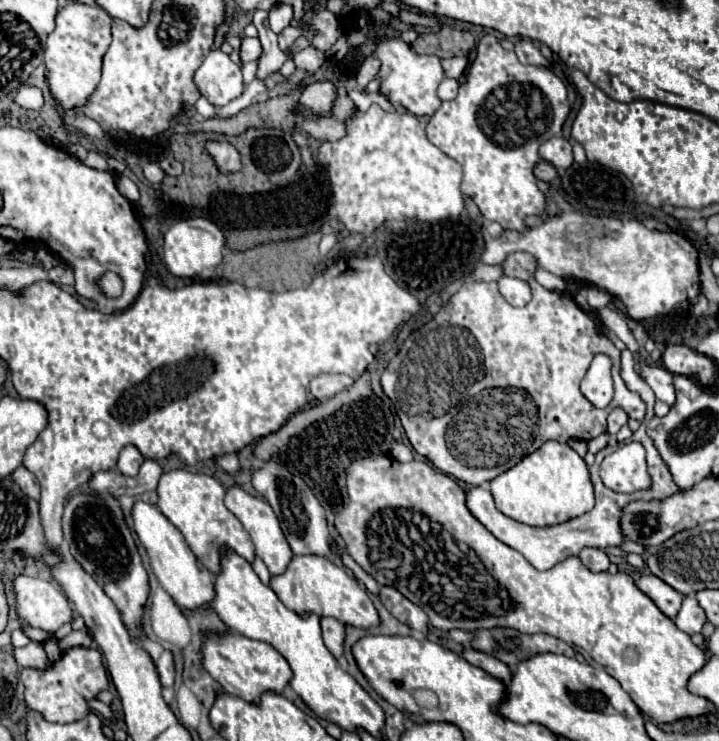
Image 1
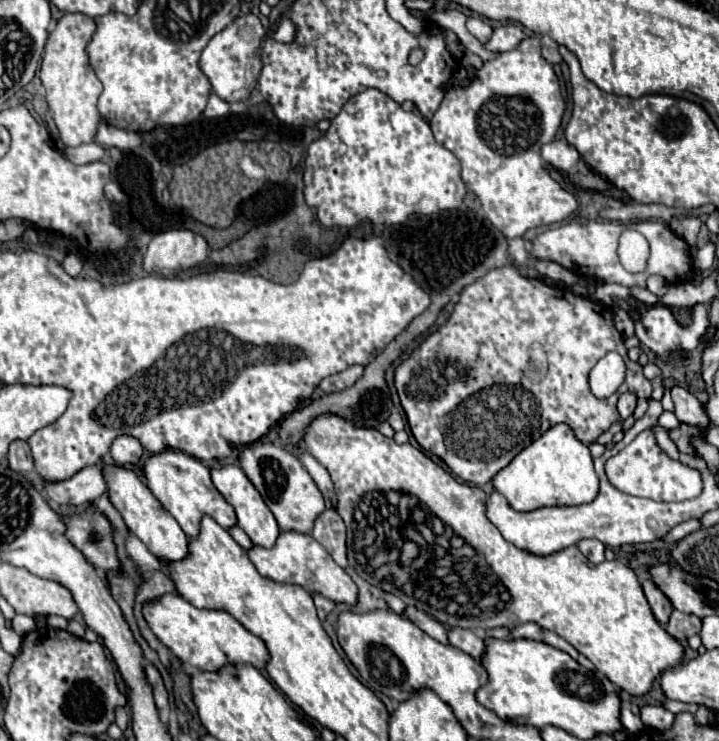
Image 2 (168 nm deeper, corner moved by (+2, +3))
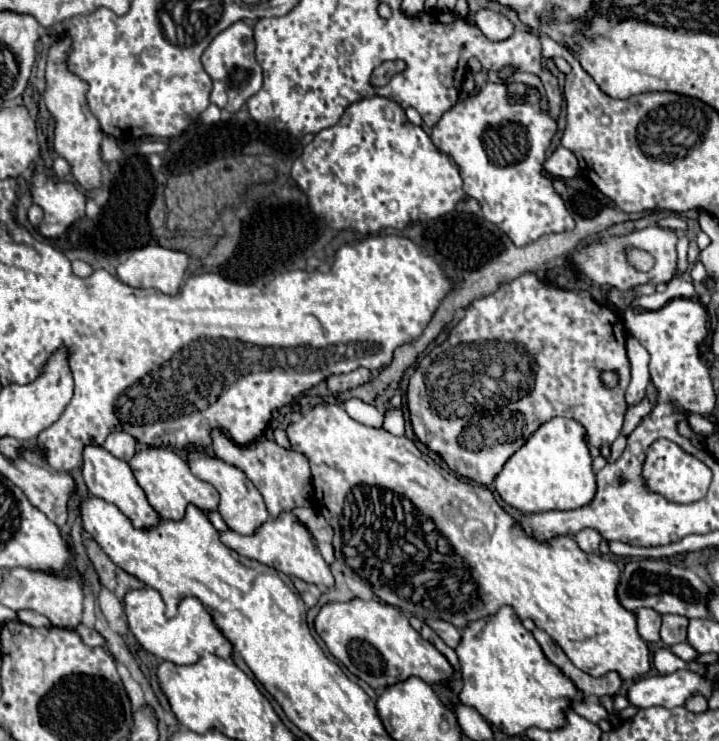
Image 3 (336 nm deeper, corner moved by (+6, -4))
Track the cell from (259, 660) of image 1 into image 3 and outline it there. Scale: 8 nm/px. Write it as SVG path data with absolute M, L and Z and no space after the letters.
M144 588L144 590L132 590L126 594L124 610L126 610L126 618L128 618L132 634L156 658L184 666L184 664L196 664L206 652L222 656L226 660L234 656L234 644L214 624L212 614L204 608L204 604L198 598L182 600L182 604L178 606L178 614L168 620L164 614L166 604L160 592L156 592L154 588Z

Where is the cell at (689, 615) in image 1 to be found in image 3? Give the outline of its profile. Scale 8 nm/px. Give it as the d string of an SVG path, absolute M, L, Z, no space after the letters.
M666 614L662 616L662 630L660 638L664 646L674 646L680 642L686 642L686 630L688 630L688 618Z

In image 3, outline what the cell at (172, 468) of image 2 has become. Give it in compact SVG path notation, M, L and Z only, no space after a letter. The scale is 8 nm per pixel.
M146 448L142 452L138 452L132 460L130 460L130 468L134 472L136 482L142 486L142 490L148 496L150 506L166 520L174 520L180 522L186 514L186 508L190 504L194 504L196 508L200 508L204 514L210 514L218 508L220 504L220 496L216 492L214 486L198 480L192 472L186 460L182 460L174 450L170 448Z

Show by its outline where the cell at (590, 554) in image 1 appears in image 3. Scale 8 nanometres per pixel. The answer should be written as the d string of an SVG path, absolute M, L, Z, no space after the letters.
M586 528L586 530L578 532L574 538L576 538L578 546L580 546L584 552L588 552L588 554L598 552L598 544L600 544L600 540L602 540L602 538L598 536L598 532L594 532L592 528Z

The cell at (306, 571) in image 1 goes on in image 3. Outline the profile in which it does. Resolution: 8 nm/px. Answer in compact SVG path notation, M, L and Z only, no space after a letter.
M284 512L278 518L270 518L252 536L240 536L234 530L228 530L228 532L220 532L220 540L228 548L238 552L240 556L258 560L258 562L262 562L262 564L266 564L270 568L276 568L276 570L284 572L290 578L300 578L300 580L304 580L308 584L316 584L316 586L322 584L326 588L334 586L334 576L330 572L330 566L320 556L320 550L316 548L314 538L306 530L306 526L300 524L298 518L292 512Z

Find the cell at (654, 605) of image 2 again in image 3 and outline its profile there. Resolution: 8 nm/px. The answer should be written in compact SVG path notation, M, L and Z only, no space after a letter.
M638 608L638 632L648 644L658 644L660 642L660 620L662 616L654 612L652 608Z

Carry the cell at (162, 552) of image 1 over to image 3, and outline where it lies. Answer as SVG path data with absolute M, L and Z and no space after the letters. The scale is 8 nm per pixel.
M86 446L86 450L84 450L84 464L82 464L82 476L84 476L84 482L86 482L88 490L94 496L106 500L108 504L114 504L124 516L130 518L130 522L136 528L150 530L150 528L160 524L158 512L154 512L150 502L146 500L146 494L138 486L138 482L134 480L134 474L132 474L128 462L114 458L110 452L106 452L100 446Z

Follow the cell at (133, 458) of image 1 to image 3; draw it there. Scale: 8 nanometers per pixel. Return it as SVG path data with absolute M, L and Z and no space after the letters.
M112 432L106 438L102 448L108 450L112 456L124 460L124 462L130 462L134 452L136 452L136 440L130 434L124 434L124 432Z

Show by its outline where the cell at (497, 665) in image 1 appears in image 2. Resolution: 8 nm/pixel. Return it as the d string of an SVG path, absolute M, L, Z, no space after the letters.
M452 627L448 631L448 639L450 639L450 645L454 645L460 651L472 655L474 659L480 659L482 653L484 653L484 641L474 631L470 631L470 629Z

